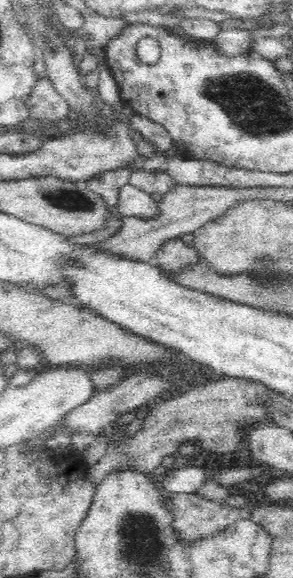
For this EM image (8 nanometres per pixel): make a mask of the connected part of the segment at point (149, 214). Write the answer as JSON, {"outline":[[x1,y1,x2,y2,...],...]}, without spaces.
{"outline":[[128,183,118,192,118,206,115,207,115,212,117,215,150,220,160,214,160,209,158,203,147,192]]}

